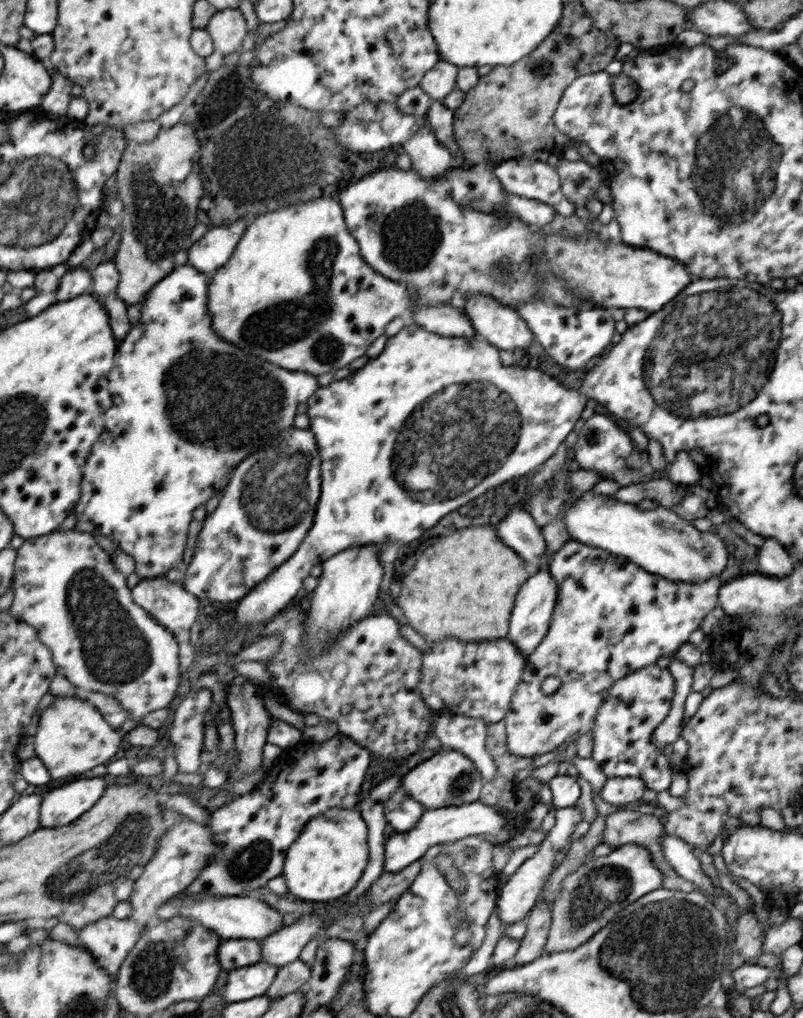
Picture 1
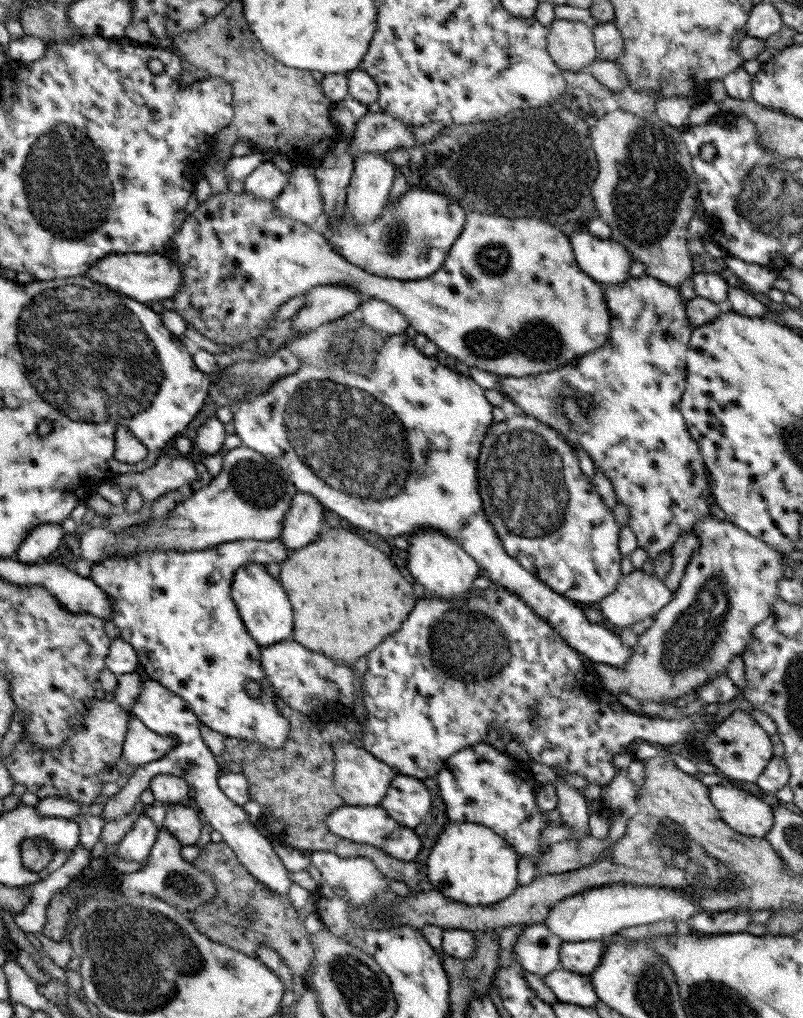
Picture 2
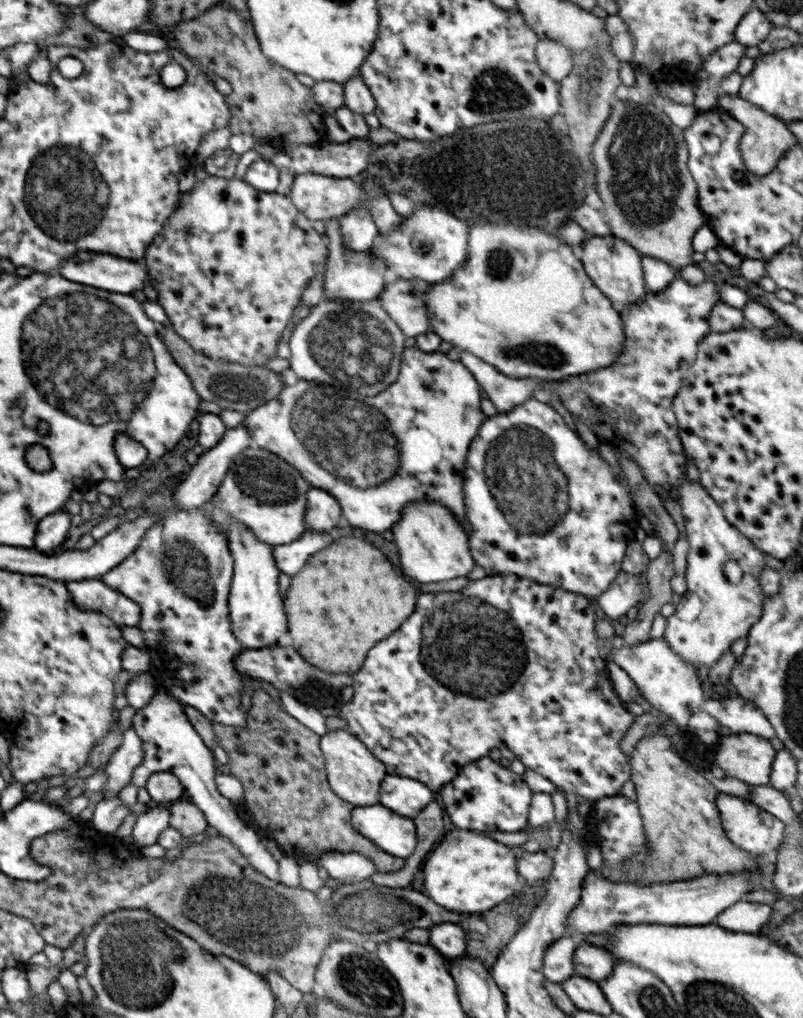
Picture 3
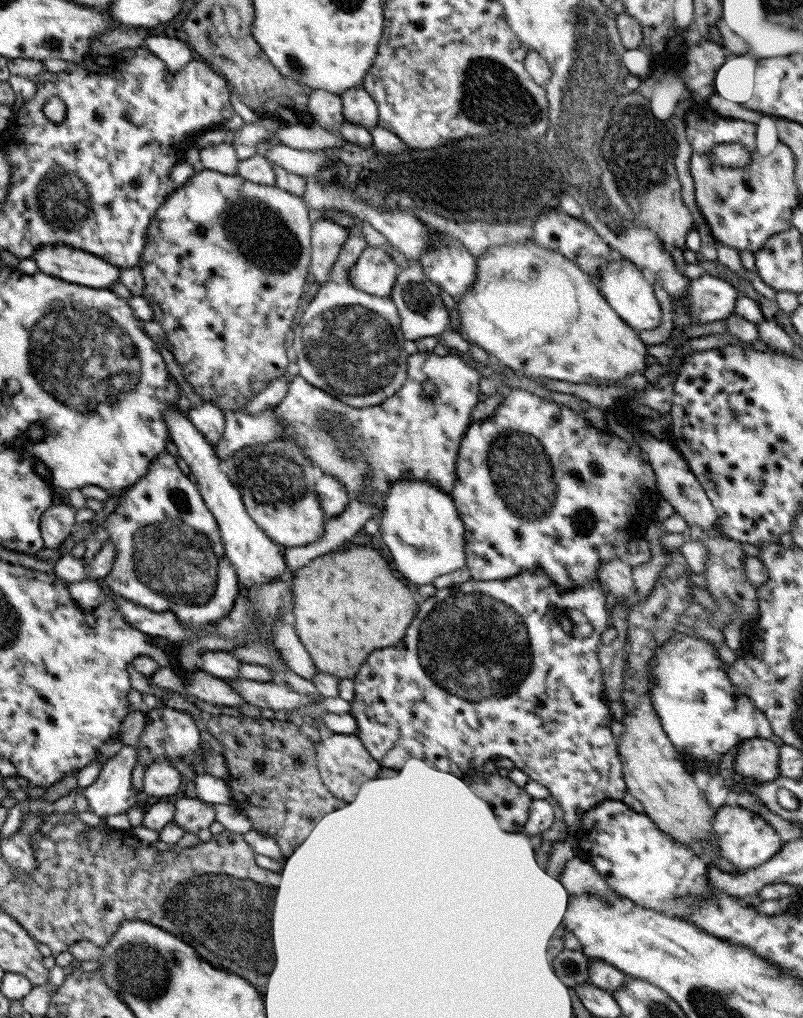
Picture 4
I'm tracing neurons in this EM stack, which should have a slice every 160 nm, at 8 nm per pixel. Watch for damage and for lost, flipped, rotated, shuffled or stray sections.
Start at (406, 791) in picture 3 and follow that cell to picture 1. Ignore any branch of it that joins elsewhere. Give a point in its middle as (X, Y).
(401, 813)

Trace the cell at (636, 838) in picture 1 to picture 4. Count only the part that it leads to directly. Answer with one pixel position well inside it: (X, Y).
(191, 815)

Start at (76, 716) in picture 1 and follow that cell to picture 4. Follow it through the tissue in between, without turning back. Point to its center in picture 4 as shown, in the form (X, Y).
(758, 760)

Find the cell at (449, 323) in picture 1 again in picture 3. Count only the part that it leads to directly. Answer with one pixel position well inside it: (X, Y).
(402, 300)

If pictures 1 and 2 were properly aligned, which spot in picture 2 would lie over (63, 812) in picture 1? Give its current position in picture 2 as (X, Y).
(739, 812)

